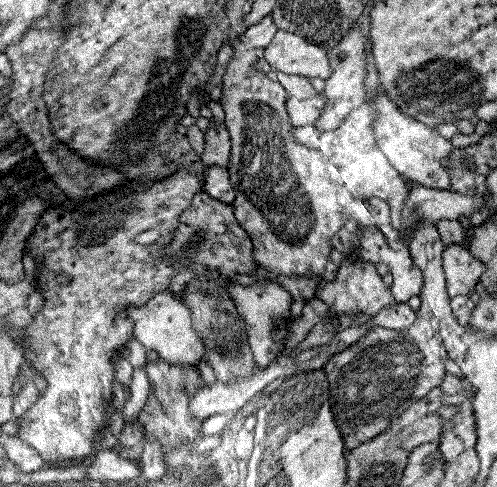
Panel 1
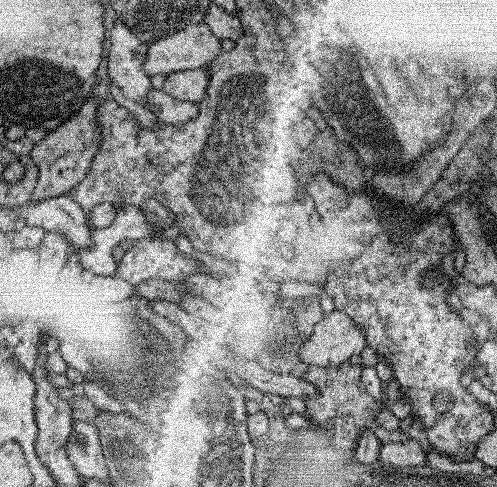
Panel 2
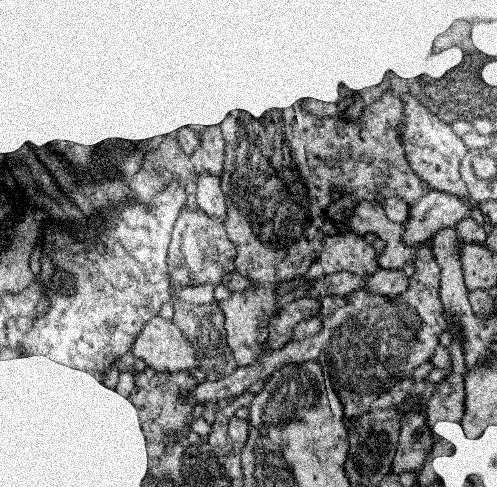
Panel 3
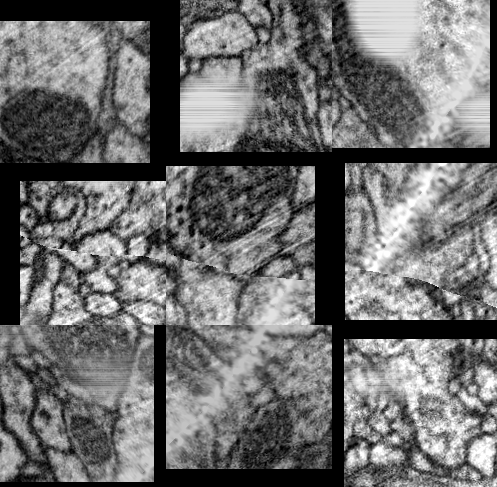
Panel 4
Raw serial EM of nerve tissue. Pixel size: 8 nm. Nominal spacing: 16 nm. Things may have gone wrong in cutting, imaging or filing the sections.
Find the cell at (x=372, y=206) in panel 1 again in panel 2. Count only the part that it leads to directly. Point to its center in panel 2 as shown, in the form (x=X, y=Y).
(x=102, y=215)

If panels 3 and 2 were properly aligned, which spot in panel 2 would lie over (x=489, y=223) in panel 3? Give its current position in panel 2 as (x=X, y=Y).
(x=9, y=229)

